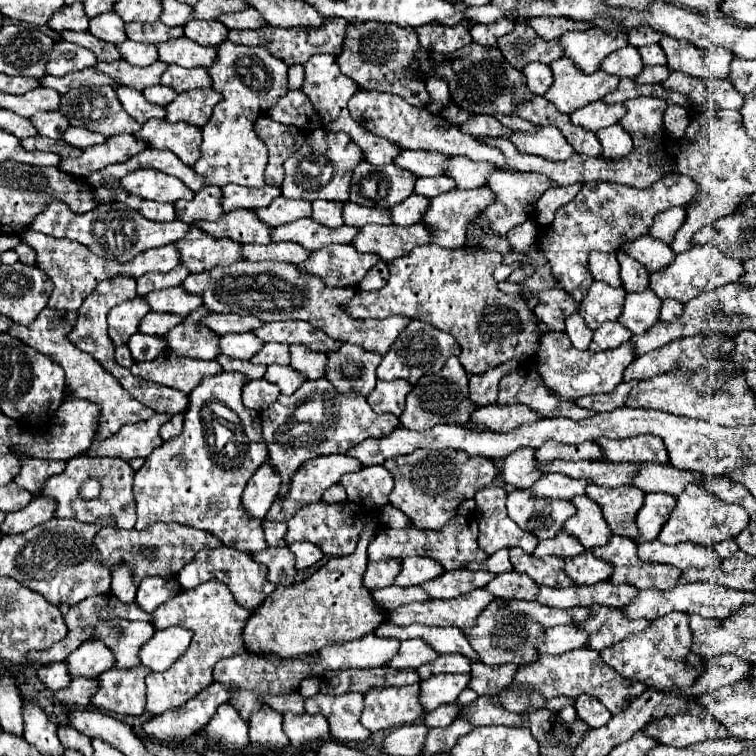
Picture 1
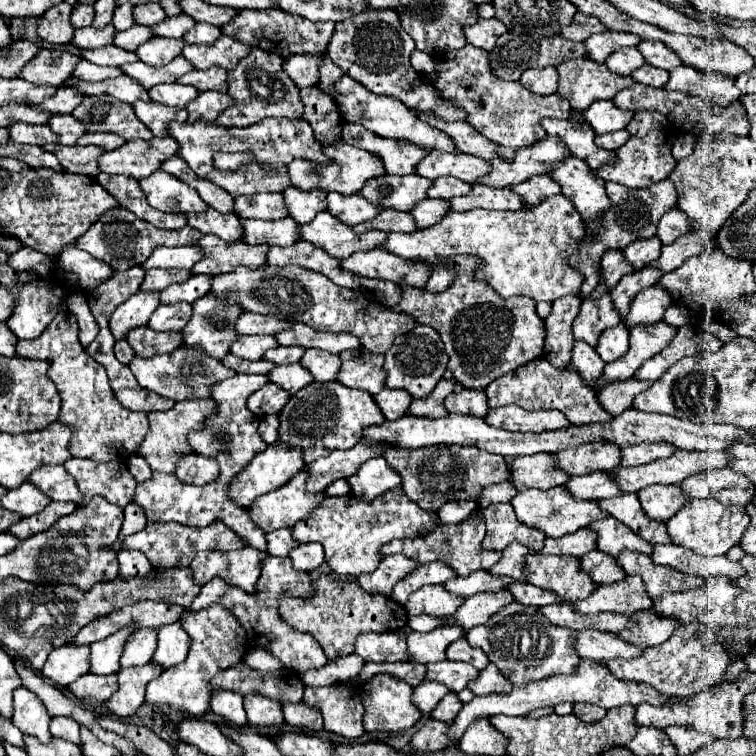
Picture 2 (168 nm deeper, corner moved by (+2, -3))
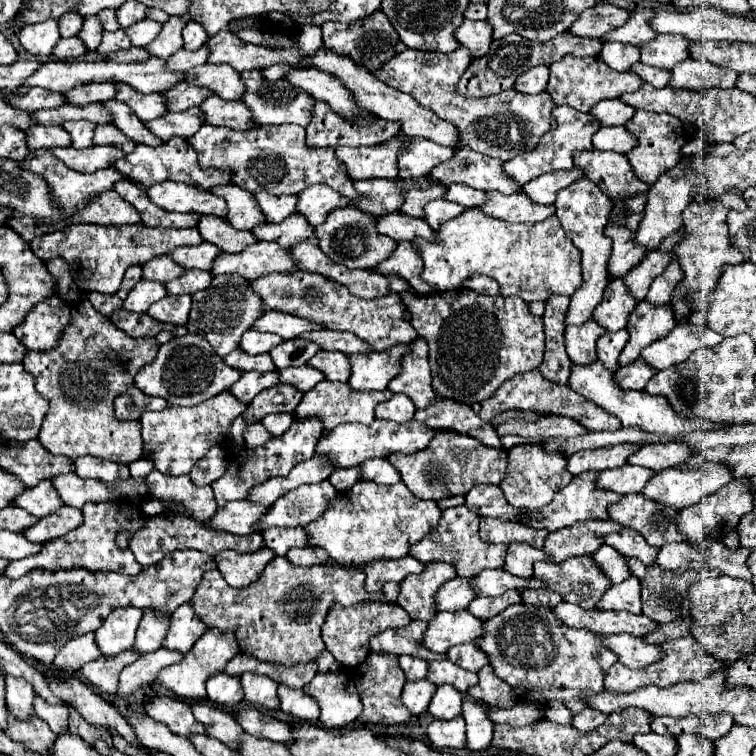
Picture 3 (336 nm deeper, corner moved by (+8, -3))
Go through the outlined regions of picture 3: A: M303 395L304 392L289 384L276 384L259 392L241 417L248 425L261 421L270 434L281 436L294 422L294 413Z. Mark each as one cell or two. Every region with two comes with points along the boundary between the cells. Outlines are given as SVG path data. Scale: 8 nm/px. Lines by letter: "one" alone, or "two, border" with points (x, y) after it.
A: two, border (293, 414), (286, 411), (272, 412), (267, 413), (260, 420)

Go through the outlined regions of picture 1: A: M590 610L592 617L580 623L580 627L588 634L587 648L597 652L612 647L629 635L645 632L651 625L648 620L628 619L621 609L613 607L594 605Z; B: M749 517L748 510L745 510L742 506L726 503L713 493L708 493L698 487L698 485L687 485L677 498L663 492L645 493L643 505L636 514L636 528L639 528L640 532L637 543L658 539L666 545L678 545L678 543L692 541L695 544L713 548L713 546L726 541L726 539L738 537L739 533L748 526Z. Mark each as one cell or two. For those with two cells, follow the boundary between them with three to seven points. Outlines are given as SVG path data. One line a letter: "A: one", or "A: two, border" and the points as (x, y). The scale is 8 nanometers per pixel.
A: one
B: two, border (676, 498), (675, 504), (659, 529), (656, 538)

